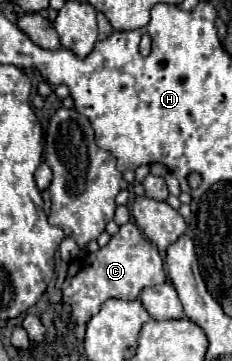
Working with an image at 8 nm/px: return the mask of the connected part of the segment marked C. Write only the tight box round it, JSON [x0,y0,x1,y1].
[62,223,166,323]

